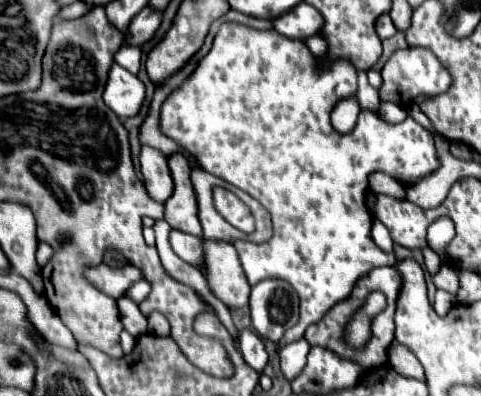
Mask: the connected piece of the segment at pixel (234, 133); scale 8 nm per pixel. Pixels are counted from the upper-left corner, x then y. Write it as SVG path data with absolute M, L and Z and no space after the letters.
M225 22L221 26L221 30L217 32L215 40L213 40L213 48L211 52L199 62L197 70L189 76L189 80L179 88L175 90L167 102L163 104L161 108L161 130L177 140L181 146L185 146L199 162L199 166L207 172L211 172L213 176L219 176L223 180L227 180L229 184L245 190L249 196L257 198L257 202L267 208L267 212L271 214L271 222L273 222L273 236L269 242L265 244L251 244L251 242L235 242L235 248L239 252L239 258L241 258L241 264L243 264L243 270L249 278L251 284L257 284L265 278L281 278L281 280L289 280L291 286L297 290L299 298L301 298L301 318L299 322L289 328L283 336L283 340L279 342L279 346L283 344L289 344L289 342L295 342L299 340L307 326L315 324L317 320L321 320L321 316L325 316L325 312L329 308L333 308L333 304L345 300L345 296L349 296L349 292L353 290L353 284L365 276L365 272L371 272L373 268L379 268L379 266L395 266L397 264L397 258L395 254L387 254L383 252L371 238L371 214L367 212L367 204L365 204L365 196L367 196L367 178L369 174L373 172L385 172L387 176L395 178L400 184L407 184L407 186L413 186L417 184L421 178L425 176L431 176L437 168L439 168L439 156L437 156L437 150L435 150L435 144L433 144L433 136L423 128L419 126L411 116L407 116L405 122L401 124L387 124L383 120L379 120L377 114L373 112L361 112L359 114L359 122L357 126L353 128L353 132L349 134L339 134L337 130L333 130L331 122L329 122L329 116L331 116L331 110L335 108L335 104L343 98L349 98L349 96L355 96L355 82L357 82L357 70L345 62L345 60L337 60L333 62L329 68L325 70L317 70L317 58L311 56L309 48L303 44L303 40L289 40L273 30L255 30L255 28L249 28L249 26L243 26L243 24L237 24L237 22Z

